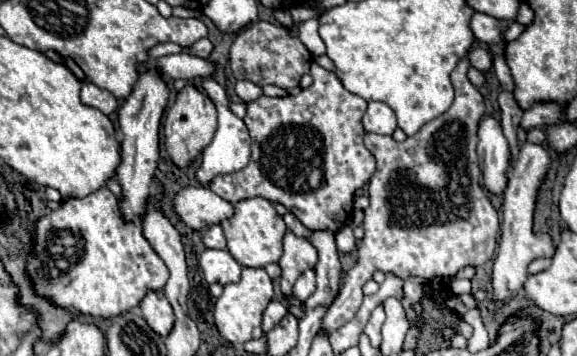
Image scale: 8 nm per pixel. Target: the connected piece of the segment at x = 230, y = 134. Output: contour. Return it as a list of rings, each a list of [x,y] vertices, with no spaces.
[[[203,78],[201,86],[199,86],[215,104],[217,114],[219,114],[219,126],[217,132],[213,136],[213,142],[203,150],[201,154],[201,168],[197,170],[197,180],[205,186],[209,186],[209,182],[217,176],[217,174],[229,174],[229,172],[237,172],[241,168],[247,166],[249,162],[249,154],[251,154],[251,138],[249,138],[249,130],[245,130],[245,122],[241,118],[237,118],[231,110],[229,110],[229,96],[227,90],[213,78]]]

